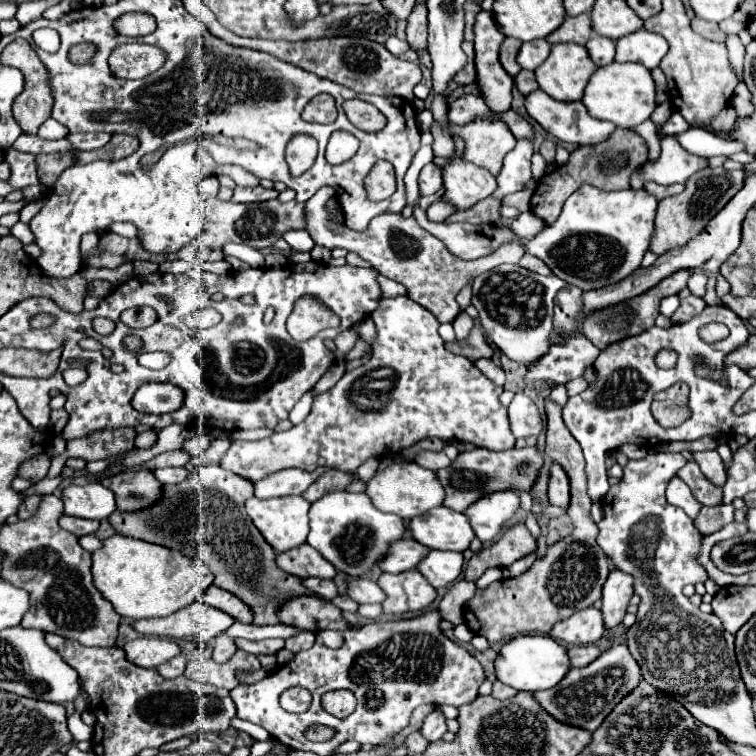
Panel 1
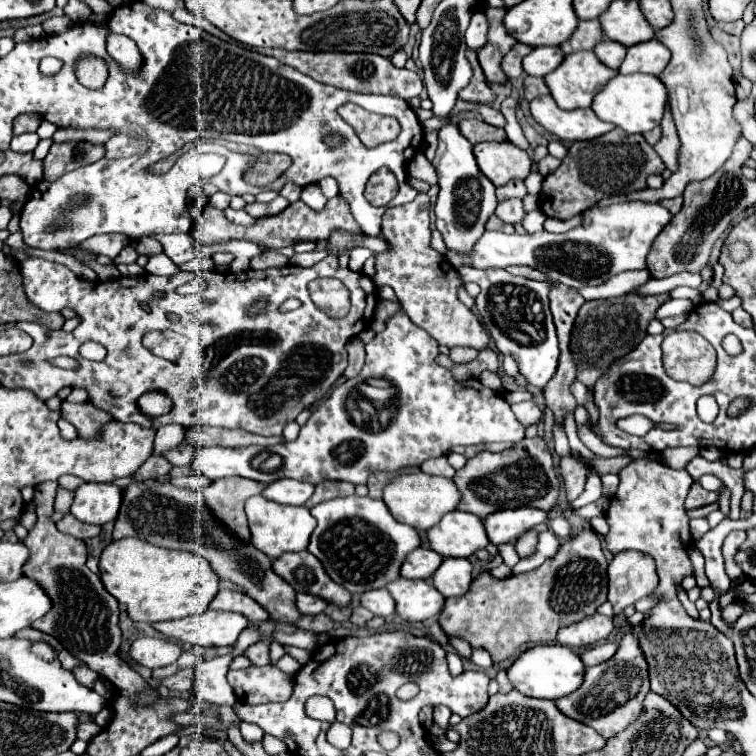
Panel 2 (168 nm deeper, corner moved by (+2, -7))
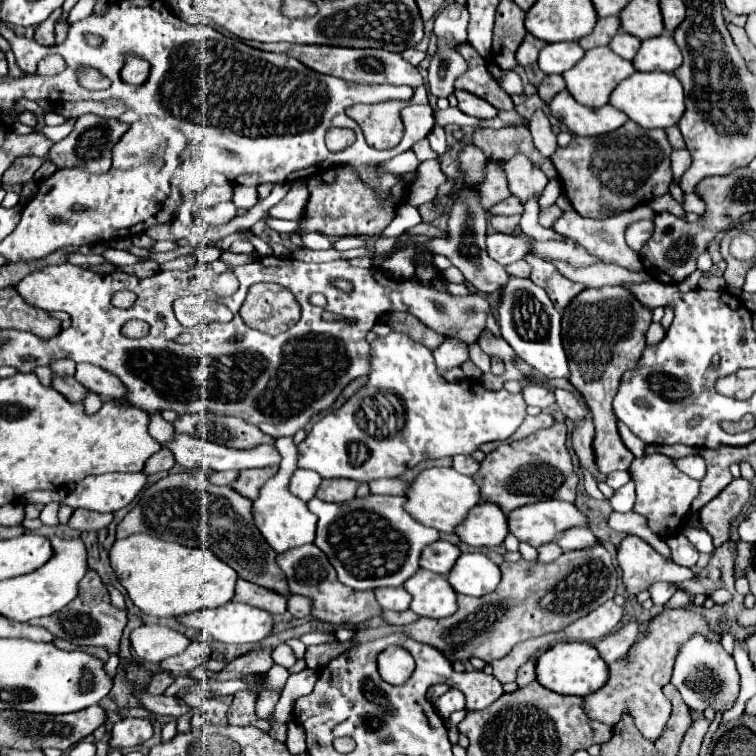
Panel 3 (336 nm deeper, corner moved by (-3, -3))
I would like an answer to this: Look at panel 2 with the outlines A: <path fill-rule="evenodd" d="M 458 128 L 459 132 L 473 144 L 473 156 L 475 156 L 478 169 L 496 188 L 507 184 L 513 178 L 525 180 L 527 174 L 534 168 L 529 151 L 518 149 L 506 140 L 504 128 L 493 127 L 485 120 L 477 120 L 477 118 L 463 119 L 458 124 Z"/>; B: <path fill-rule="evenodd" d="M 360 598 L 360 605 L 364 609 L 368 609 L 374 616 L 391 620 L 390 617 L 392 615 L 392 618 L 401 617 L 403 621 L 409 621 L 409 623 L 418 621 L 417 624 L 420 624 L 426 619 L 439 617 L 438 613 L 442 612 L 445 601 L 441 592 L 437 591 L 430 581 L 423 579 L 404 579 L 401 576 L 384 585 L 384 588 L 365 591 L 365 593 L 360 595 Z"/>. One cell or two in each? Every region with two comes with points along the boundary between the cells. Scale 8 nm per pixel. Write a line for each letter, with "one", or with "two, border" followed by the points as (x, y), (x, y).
A: two, border (505, 140), (481, 140), (473, 144)
B: two, border (383, 588), (393, 600), (395, 616)

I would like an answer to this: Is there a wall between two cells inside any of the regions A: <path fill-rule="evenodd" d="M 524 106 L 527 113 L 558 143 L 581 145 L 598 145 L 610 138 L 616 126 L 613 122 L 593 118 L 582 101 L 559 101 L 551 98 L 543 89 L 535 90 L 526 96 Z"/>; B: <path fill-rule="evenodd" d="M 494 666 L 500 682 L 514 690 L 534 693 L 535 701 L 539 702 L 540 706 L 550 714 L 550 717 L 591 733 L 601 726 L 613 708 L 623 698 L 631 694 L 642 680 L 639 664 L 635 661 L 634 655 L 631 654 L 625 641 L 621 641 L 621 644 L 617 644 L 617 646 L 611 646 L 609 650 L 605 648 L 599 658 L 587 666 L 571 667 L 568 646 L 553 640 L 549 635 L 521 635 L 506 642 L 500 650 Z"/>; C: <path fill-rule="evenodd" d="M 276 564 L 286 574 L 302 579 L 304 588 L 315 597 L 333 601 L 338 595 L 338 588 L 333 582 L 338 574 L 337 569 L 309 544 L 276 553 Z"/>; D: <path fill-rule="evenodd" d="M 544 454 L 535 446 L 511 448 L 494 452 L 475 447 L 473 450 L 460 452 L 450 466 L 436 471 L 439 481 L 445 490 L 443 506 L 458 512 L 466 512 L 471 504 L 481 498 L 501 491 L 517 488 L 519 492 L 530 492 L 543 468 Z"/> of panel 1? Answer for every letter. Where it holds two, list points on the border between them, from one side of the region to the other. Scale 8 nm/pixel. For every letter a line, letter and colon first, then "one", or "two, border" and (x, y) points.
A: one
B: two, border (571, 667), (557, 685), (547, 689), (540, 689), (534, 693)
C: two, border (302, 579), (313, 576), (332, 580)
D: one

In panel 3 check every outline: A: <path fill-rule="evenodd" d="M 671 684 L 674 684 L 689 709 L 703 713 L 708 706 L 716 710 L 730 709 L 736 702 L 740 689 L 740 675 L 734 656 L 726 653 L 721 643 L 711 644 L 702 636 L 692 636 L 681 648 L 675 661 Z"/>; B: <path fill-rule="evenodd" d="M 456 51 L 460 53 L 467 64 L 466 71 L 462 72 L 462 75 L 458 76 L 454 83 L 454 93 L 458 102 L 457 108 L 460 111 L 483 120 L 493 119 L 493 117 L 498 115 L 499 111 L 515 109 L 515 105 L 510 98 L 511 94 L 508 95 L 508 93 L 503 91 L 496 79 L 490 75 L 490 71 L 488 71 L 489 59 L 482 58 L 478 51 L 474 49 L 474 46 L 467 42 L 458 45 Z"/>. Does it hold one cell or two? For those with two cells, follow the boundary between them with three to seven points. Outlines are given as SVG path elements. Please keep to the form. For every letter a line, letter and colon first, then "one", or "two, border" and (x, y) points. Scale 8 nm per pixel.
A: one
B: two, border (455, 90), (468, 90), (480, 96), (487, 100), (498, 112)

